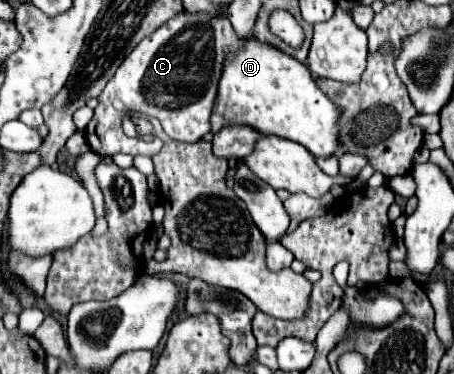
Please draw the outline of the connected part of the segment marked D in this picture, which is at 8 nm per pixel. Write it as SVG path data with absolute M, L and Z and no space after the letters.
M249 35L223 63L211 127L213 133L217 133L225 125L251 125L263 135L297 141L315 157L331 157L337 151L339 113L341 111L315 85L309 69L301 61Z

